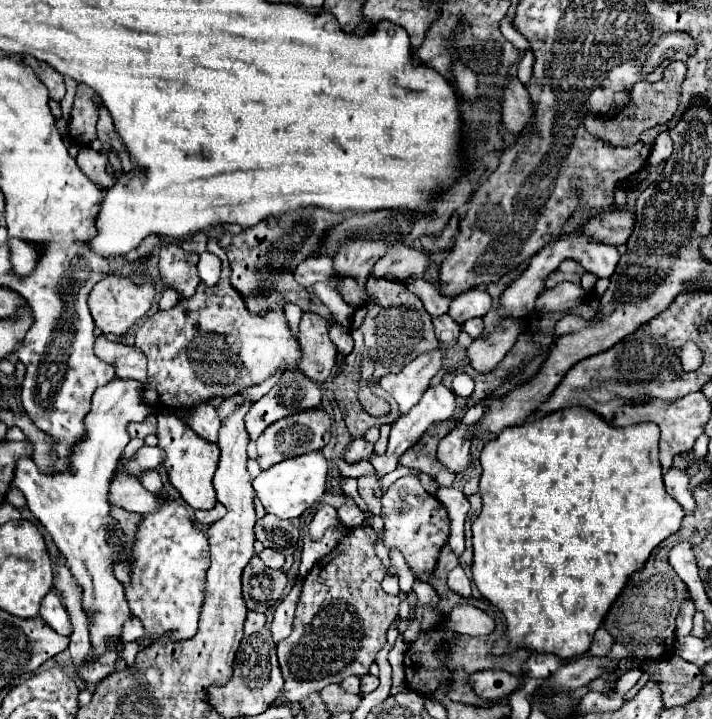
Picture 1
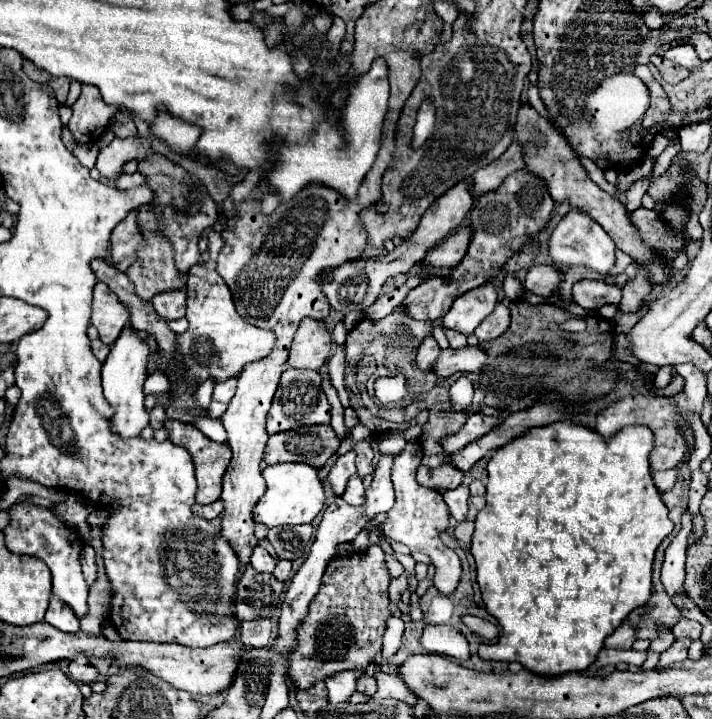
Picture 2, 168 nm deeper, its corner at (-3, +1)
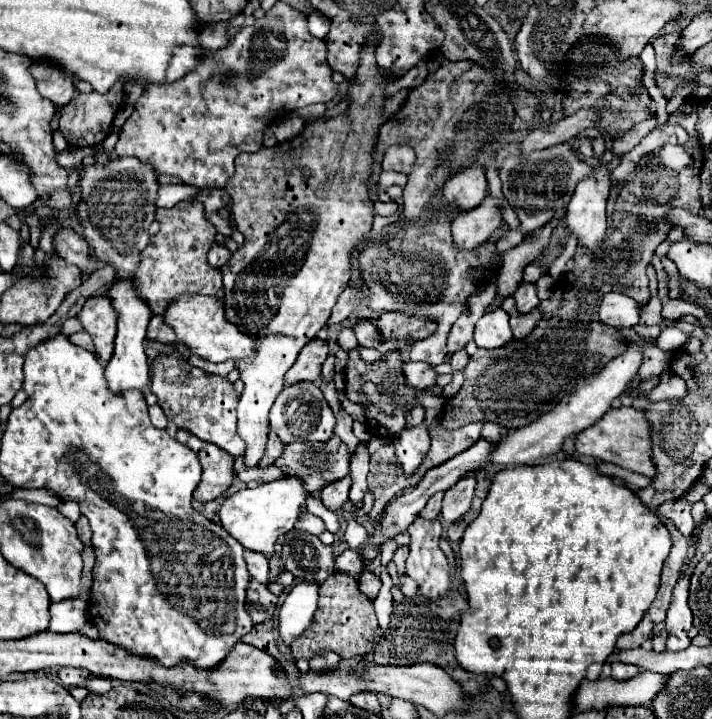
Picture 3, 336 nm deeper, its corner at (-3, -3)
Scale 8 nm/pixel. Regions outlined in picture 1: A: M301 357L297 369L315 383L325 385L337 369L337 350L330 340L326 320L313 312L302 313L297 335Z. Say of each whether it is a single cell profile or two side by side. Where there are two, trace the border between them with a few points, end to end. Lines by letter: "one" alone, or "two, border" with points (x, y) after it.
A: one

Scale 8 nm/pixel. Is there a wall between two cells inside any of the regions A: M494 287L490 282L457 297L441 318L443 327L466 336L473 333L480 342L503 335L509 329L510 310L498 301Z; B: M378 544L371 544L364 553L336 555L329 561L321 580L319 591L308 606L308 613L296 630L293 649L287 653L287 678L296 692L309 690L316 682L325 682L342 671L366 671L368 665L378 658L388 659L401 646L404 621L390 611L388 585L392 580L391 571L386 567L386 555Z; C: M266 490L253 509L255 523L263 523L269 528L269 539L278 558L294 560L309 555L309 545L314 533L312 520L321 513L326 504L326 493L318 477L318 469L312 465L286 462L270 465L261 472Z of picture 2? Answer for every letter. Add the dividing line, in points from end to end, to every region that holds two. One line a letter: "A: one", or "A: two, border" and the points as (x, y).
A: two, border (498, 301), (493, 310), (473, 329), (473, 332)
B: two, border (392, 616), (387, 620), (383, 632), (380, 657)
C: two, border (309, 524), (296, 523), (285, 526), (271, 526), (269, 528)

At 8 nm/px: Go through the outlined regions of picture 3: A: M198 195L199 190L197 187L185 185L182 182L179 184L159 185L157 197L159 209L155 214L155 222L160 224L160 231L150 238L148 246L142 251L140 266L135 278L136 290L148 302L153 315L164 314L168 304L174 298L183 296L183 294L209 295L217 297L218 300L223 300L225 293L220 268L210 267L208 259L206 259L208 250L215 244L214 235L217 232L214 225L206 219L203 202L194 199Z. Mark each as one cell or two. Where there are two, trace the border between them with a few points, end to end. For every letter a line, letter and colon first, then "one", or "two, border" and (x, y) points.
A: two, border (193, 199), (191, 197), (185, 198), (179, 200), (171, 207), (159, 208)

